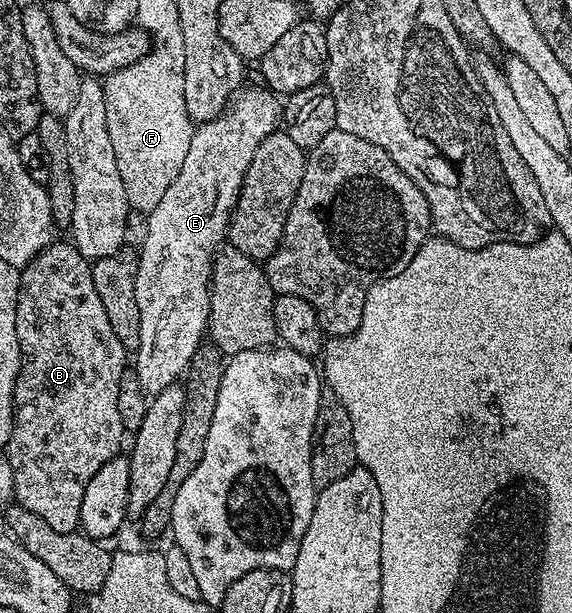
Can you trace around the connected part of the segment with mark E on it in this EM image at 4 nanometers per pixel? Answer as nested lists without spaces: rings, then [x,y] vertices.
[[[244,86],[232,96],[221,115],[212,120],[204,120],[191,133],[189,150],[185,153],[185,163],[181,170],[177,170],[177,178],[169,185],[169,190],[165,190],[165,198],[153,206],[153,210],[146,213],[147,233],[143,236],[143,245],[138,245],[139,265],[137,266],[137,310],[141,318],[141,342],[139,347],[133,352],[133,370],[137,374],[137,382],[141,382],[141,390],[147,393],[148,397],[156,396],[165,386],[176,383],[186,373],[191,366],[193,354],[204,343],[207,330],[207,315],[209,314],[209,302],[211,301],[211,264],[215,261],[215,254],[227,238],[227,227],[231,221],[231,211],[235,209],[235,203],[241,190],[241,182],[245,178],[245,170],[249,170],[249,162],[253,162],[253,154],[257,154],[257,146],[269,138],[281,124],[281,100],[276,93],[266,86],[250,88]]]

